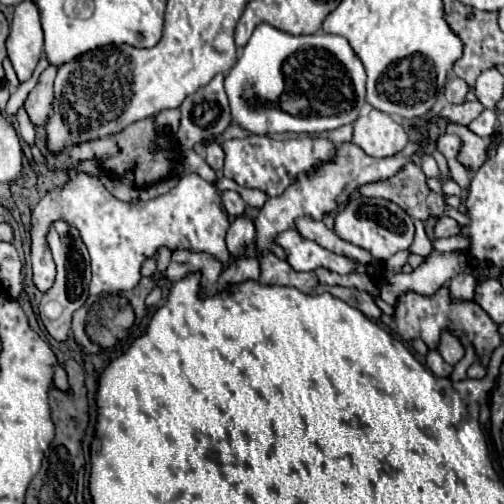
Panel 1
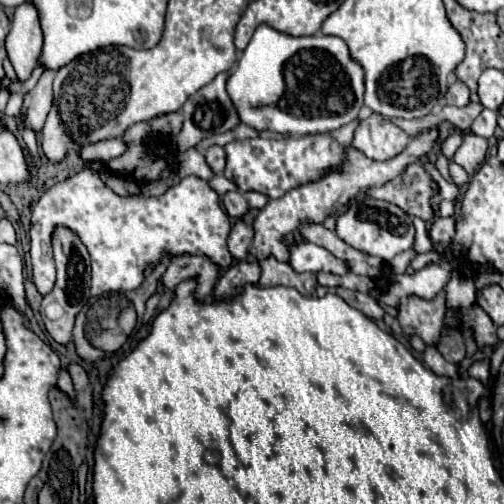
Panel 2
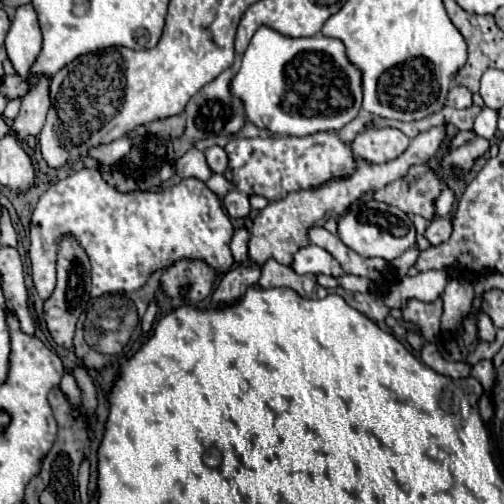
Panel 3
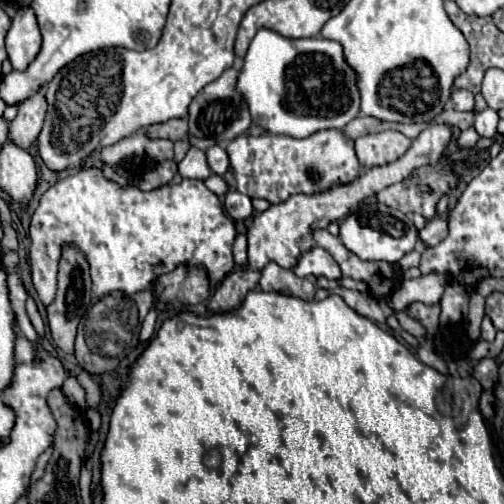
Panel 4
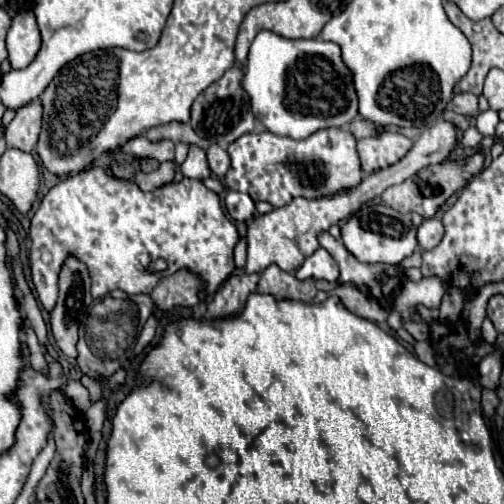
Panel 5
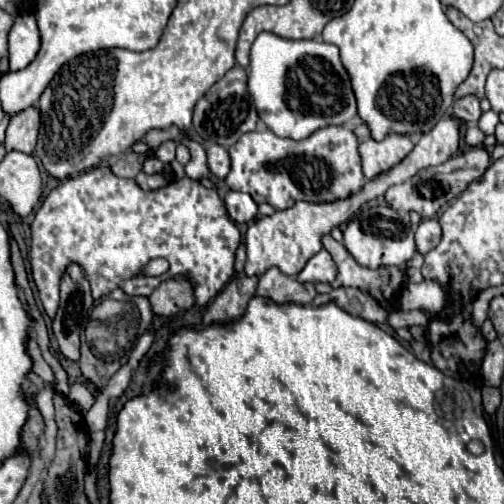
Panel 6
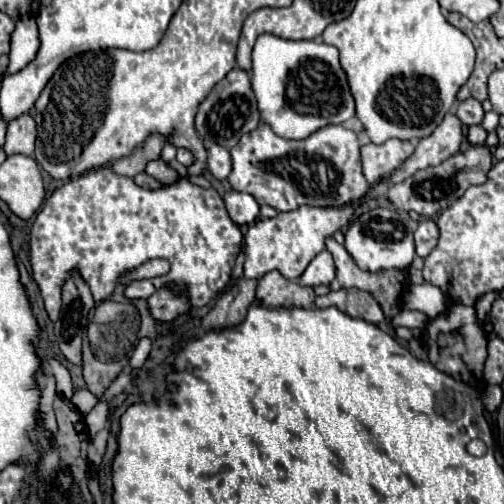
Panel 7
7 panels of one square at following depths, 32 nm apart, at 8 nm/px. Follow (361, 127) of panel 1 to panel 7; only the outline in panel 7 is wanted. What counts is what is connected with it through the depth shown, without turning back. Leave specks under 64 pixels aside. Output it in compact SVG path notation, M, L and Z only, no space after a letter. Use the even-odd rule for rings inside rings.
M390 138L384 144L366 144L360 148L364 176L370 184L390 176L410 154L414 152L414 144L410 140Z

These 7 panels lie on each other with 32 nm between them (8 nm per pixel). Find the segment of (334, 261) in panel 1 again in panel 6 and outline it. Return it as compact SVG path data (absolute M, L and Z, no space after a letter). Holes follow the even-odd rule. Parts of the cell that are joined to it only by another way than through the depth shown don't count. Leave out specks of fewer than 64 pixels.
M320 250L316 252L308 262L306 266L298 272L296 280L308 280L308 282L334 282L338 270L336 270L336 264L332 260L332 256L326 252L326 250Z

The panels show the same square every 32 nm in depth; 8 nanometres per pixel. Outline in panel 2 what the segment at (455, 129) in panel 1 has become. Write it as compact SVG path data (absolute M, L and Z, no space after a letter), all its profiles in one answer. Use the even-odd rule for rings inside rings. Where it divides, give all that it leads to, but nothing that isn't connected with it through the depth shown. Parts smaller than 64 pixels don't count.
M462 132L464 142L458 148L454 162L458 162L468 174L474 174L478 170L478 166L484 162L486 158L486 150L488 150L488 140L480 138L472 132Z

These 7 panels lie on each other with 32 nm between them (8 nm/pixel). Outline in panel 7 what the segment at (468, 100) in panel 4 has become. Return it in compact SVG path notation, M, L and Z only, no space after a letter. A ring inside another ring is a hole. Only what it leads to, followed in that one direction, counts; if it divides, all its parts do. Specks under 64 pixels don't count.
M466 98L464 102L458 102L456 116L462 120L462 124L472 126L472 124L480 124L482 122L484 110L482 110L482 106L480 106L480 102L476 98Z

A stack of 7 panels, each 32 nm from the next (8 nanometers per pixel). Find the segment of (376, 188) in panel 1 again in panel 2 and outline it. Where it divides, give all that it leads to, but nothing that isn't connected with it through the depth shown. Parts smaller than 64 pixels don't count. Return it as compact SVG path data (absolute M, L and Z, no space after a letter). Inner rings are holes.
M410 164L400 176L394 180L368 188L366 194L378 200L386 200L408 212L410 216L418 216L422 220L432 220L434 212L430 208L430 196L436 194L438 190L432 188L432 178L424 172L422 164Z

